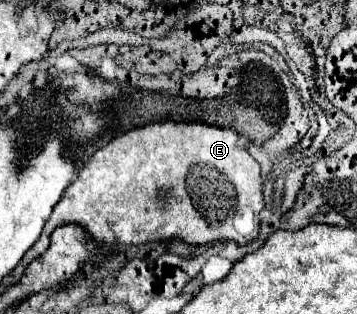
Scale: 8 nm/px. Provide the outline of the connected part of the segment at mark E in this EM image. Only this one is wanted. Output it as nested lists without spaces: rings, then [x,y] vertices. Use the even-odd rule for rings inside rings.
[[[182,122],[148,124],[112,138],[90,156],[78,178],[64,190],[42,230],[40,240],[24,254],[24,260],[34,260],[40,256],[50,244],[52,230],[64,224],[78,224],[100,246],[142,246],[152,240],[184,240],[188,244],[234,240],[244,246],[258,236],[258,214],[262,208],[260,166],[246,152],[246,140],[242,140],[242,136],[234,130]]]

